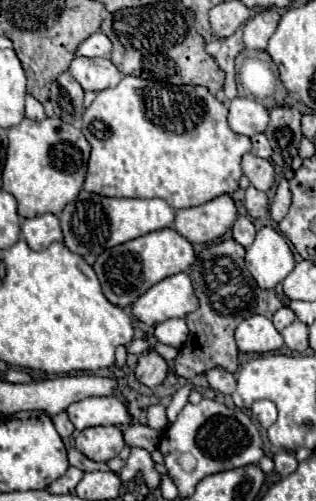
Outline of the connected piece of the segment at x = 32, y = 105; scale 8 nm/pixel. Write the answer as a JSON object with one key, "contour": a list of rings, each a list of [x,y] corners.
{"contour":[[[26,96],[26,118],[30,118],[30,120],[44,120],[46,118],[42,104],[34,96]]]}

